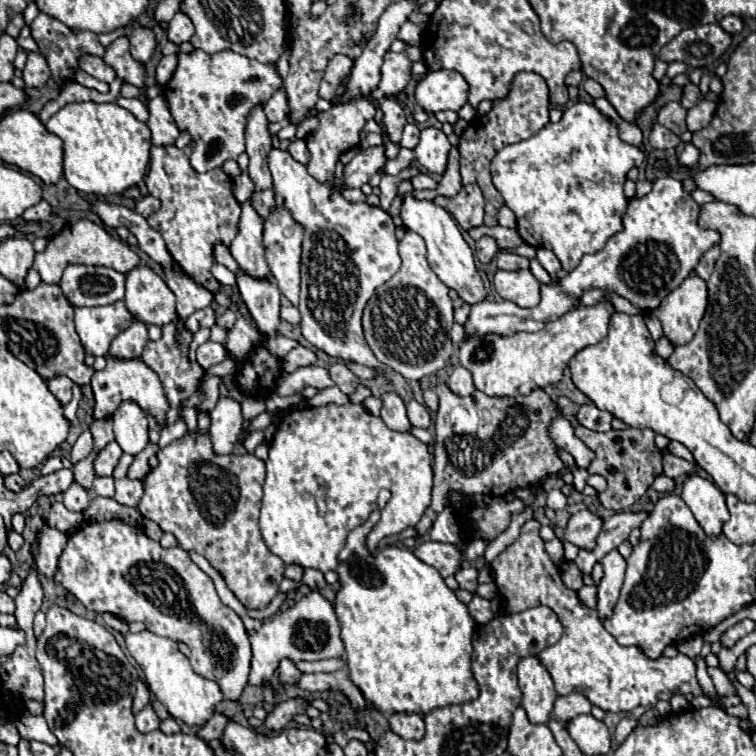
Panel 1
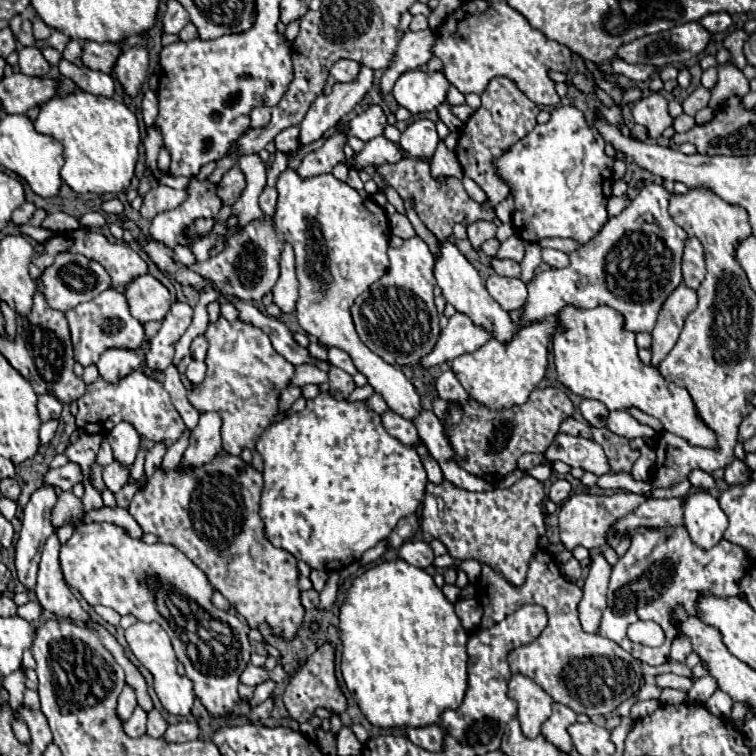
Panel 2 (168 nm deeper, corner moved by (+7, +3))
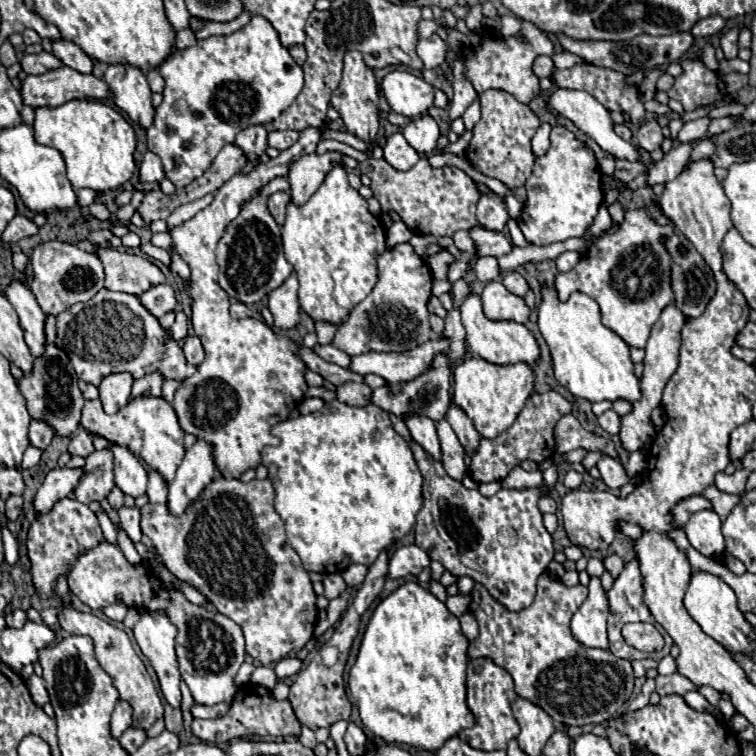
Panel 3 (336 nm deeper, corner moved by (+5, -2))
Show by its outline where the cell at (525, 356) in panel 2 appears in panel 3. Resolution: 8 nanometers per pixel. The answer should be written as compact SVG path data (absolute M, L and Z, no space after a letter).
M470 355L454 367L454 397L452 401L460 405L468 417L472 417L474 427L486 439L494 439L506 431L524 409L528 397L534 391L534 367L528 363L514 365L494 365L478 355Z

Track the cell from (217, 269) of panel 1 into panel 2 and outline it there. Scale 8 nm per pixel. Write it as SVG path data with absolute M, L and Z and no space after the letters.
M176 244L176 246L172 248L172 254L174 254L174 258L176 258L178 262L182 262L182 264L186 264L186 266L190 266L190 264L196 262L196 260L194 260L194 254L192 254L190 248L184 246L184 244Z

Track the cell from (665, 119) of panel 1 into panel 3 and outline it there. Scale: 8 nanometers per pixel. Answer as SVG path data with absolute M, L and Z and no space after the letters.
M646 119L640 123L638 131L636 131L636 143L640 149L652 153L654 149L658 149L664 141L664 135L662 135L662 127L658 125L656 119Z

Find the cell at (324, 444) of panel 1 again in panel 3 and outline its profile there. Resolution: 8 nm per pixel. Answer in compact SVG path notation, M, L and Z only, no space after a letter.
M332 399L330 403L326 403L320 411L310 413L310 415L300 415L296 419L288 419L282 421L278 425L272 427L272 435L276 435L280 439L278 447L264 447L262 449L262 465L268 469L268 479L274 485L276 497L274 497L274 509L276 513L282 517L284 527L286 527L286 537L288 543L292 545L292 549L300 555L302 565L306 571L318 571L318 573L342 573L346 571L352 563L364 563L364 565L372 565L378 557L378 553L382 549L386 549L390 543L400 541L416 523L416 513L422 507L422 475L414 463L412 451L408 449L406 441L392 429L390 417L386 411L382 411L380 407L368 403L364 407L352 407L352 405L344 405L338 399Z

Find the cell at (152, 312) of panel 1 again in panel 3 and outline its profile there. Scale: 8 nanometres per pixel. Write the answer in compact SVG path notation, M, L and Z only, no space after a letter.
M156 285L152 289L148 289L146 293L142 293L140 303L154 315L154 317L162 317L168 311L176 309L176 297L174 297L174 289L170 285Z

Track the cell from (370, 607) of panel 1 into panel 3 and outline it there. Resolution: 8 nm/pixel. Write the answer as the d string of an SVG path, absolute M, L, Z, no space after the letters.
M406 581L382 599L364 631L356 663L348 673L350 693L360 709L362 723L388 743L404 743L426 751L436 751L458 731L472 727L474 715L466 707L466 665L468 639L456 615L416 581Z

